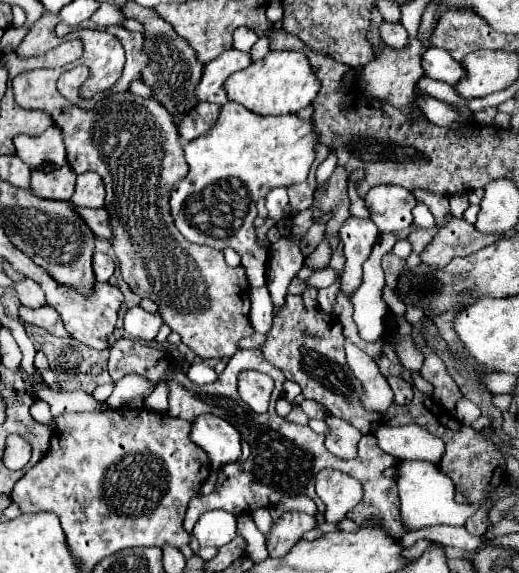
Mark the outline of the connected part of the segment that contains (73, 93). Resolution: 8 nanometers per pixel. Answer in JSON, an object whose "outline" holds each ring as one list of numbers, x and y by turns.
{"outline":[[77,66,69,71,66,71,60,79,58,79,58,91,64,99,68,99,72,105,80,107,80,109,94,109,97,101,100,101,100,96,96,94,92,99,80,98,80,85,86,81,86,77,90,76,90,71,86,66]]}

